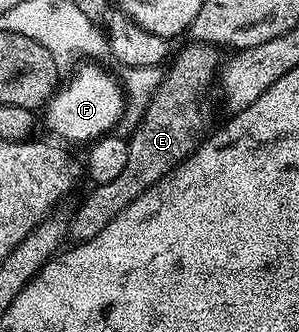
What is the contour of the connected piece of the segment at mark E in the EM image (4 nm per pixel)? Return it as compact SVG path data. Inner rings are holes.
M191 41L188 44L188 47L183 47L180 51L178 48L174 52L161 85L151 95L147 110L132 130L136 131L129 135L129 161L126 162L125 169L108 184L94 184L90 188L92 191L84 197L83 204L76 209L75 216L70 216L69 235L72 240L97 237L97 233L101 233L101 229L105 229L105 225L109 225L109 221L113 221L113 217L125 209L125 205L137 201L145 189L161 181L161 177L168 175L195 150L200 138L199 126L203 123L199 102L215 71L217 75L220 70L221 58L219 59L220 52L209 43Z

